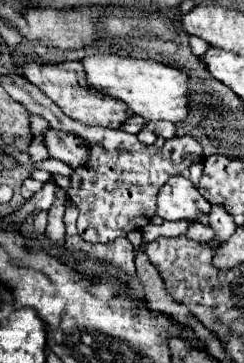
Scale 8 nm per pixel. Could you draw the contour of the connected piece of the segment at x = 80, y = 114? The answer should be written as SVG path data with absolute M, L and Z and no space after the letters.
M66 61L60 65L26 65L22 69L24 77L34 83L46 97L50 97L64 115L68 115L74 121L80 121L84 125L100 125L100 127L108 127L108 129L120 129L120 125L124 121L128 121L130 117L134 117L134 113L122 105L122 101L114 101L112 97L106 97L104 93L98 93L96 89L92 89L86 81L86 73L82 63L76 61Z

